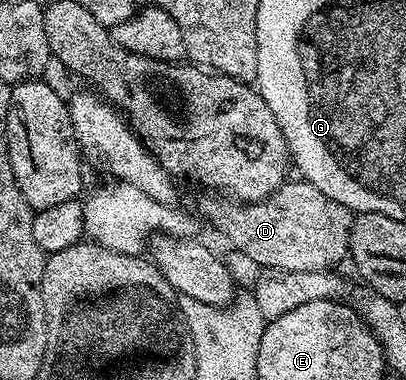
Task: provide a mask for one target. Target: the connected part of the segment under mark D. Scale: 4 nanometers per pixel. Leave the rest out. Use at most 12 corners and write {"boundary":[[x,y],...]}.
{"boundary":[[311,183],[198,214],[262,269],[330,271],[353,213]]}

